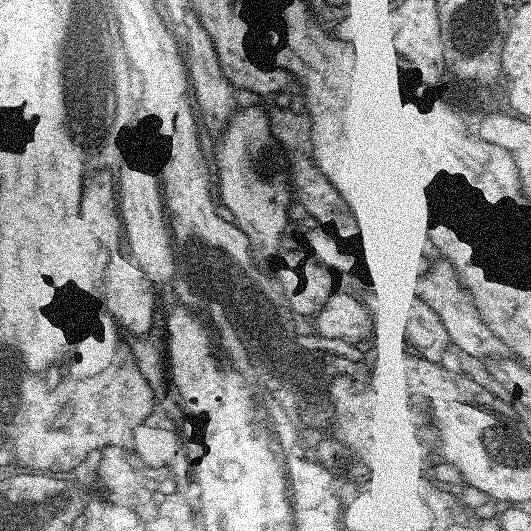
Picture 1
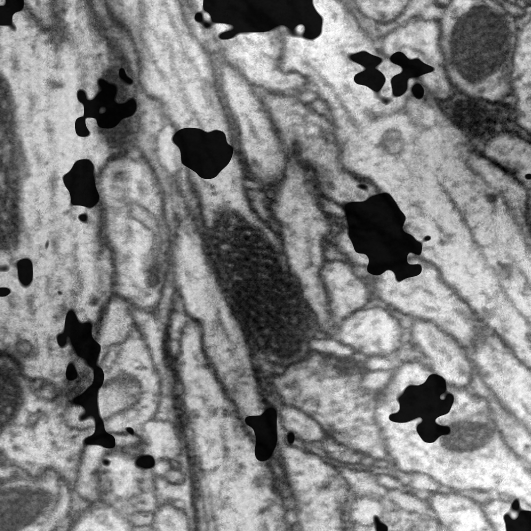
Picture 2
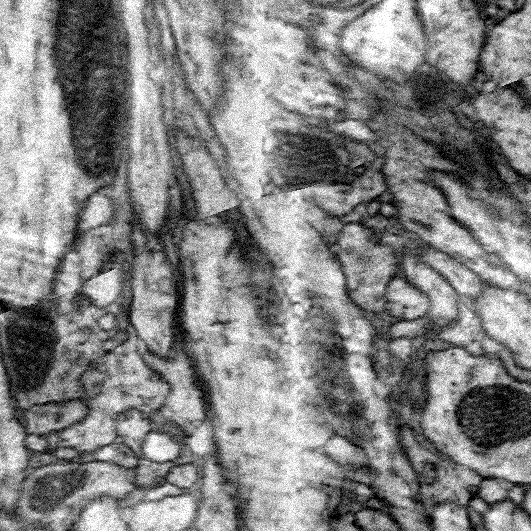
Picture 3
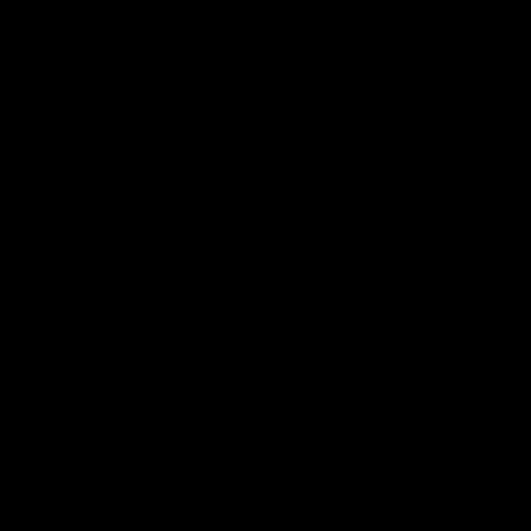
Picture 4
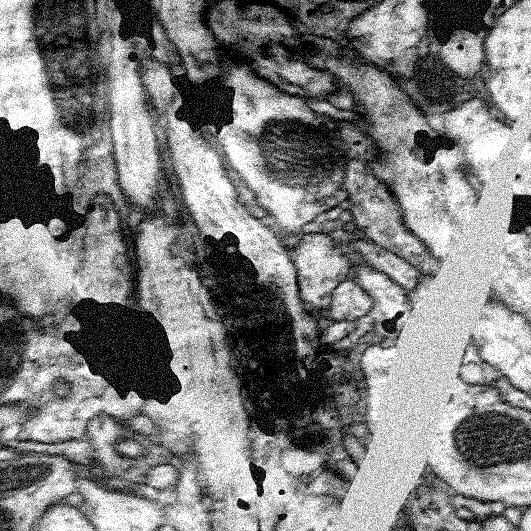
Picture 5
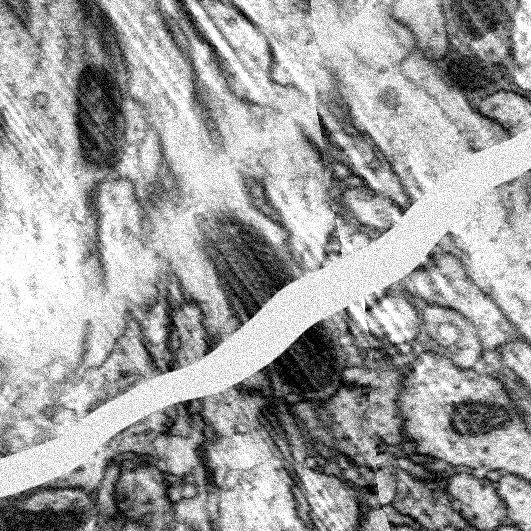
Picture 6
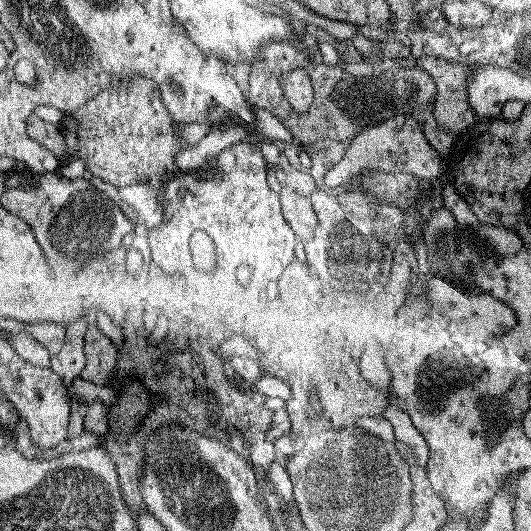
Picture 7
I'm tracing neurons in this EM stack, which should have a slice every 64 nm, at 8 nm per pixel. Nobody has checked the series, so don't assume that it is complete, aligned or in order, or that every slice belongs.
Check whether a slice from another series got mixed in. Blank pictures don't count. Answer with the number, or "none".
7

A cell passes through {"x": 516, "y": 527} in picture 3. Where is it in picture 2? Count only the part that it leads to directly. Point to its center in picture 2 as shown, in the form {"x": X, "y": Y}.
{"x": 462, "y": 517}

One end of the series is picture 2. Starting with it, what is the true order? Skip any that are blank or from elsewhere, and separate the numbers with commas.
2, 6, 1, 5, 3

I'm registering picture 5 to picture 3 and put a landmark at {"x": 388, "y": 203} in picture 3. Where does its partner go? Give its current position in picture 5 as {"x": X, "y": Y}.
{"x": 349, "y": 211}

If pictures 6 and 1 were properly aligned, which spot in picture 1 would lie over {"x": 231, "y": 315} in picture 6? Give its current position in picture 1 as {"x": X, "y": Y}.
{"x": 231, "y": 338}

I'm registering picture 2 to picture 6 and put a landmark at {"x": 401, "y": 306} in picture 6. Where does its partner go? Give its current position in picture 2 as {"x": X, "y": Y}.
{"x": 383, "y": 316}

